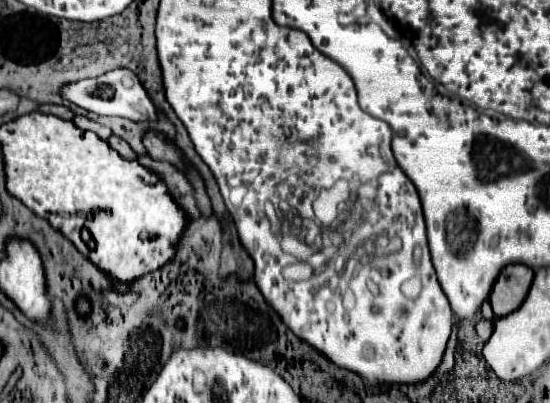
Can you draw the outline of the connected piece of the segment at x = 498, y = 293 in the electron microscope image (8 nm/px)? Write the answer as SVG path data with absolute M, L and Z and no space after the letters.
M510 264L500 272L492 292L490 292L490 304L494 314L506 316L512 314L526 298L530 284L534 280L534 270L526 268L522 264Z

